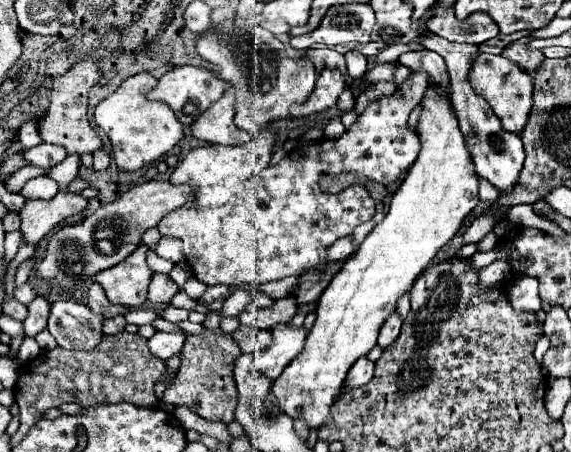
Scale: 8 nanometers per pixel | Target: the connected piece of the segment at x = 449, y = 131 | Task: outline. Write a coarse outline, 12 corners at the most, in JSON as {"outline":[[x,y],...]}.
{"outline":[[448,95],[418,159],[272,383],[308,429],[480,201]]}

